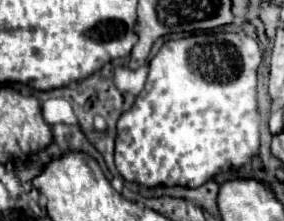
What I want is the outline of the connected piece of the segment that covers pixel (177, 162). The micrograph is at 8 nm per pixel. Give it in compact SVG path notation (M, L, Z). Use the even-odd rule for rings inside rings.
M229 32L191 34L181 40L167 40L149 62L149 76L135 104L117 120L115 166L125 180L143 186L201 186L217 172L239 168L259 150L259 112L255 100L257 68L261 48L249 36Z

